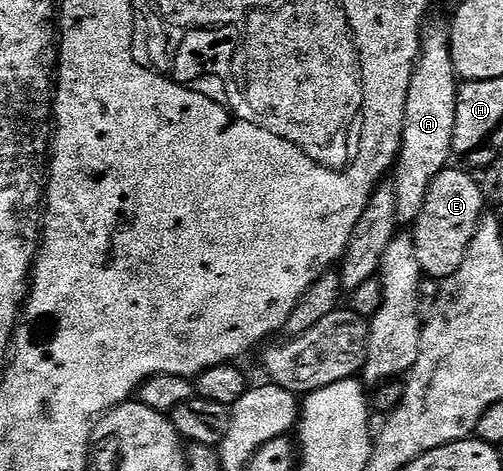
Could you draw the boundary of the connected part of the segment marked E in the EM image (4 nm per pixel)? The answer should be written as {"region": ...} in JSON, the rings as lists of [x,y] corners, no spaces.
{"region":[[[455,167],[442,170],[430,183],[425,209],[414,224],[421,274],[428,279],[447,279],[454,275],[454,271],[462,267],[485,216],[484,193],[479,183],[470,174]]]}

